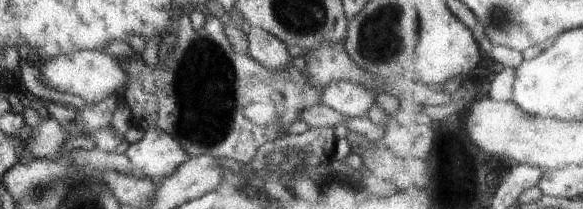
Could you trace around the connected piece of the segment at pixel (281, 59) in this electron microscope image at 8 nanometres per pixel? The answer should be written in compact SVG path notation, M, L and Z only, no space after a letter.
M250 28L246 38L249 42L248 55L265 70L283 70L292 66L292 58L283 44L272 34L261 28Z

